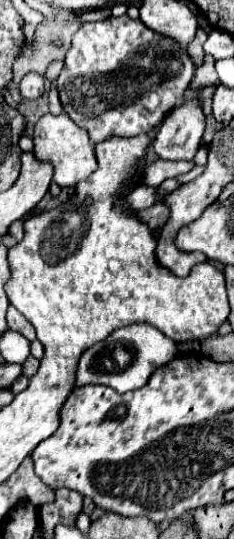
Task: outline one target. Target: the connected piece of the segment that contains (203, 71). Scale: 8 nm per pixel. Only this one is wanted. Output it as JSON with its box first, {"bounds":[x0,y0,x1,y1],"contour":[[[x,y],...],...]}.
{"bounds":[189,56,217,92],"contour":[[[205,56],[203,64],[195,68],[195,76],[189,84],[191,92],[197,92],[203,86],[215,86],[217,84],[217,72],[215,72],[215,58],[213,56]]]}

